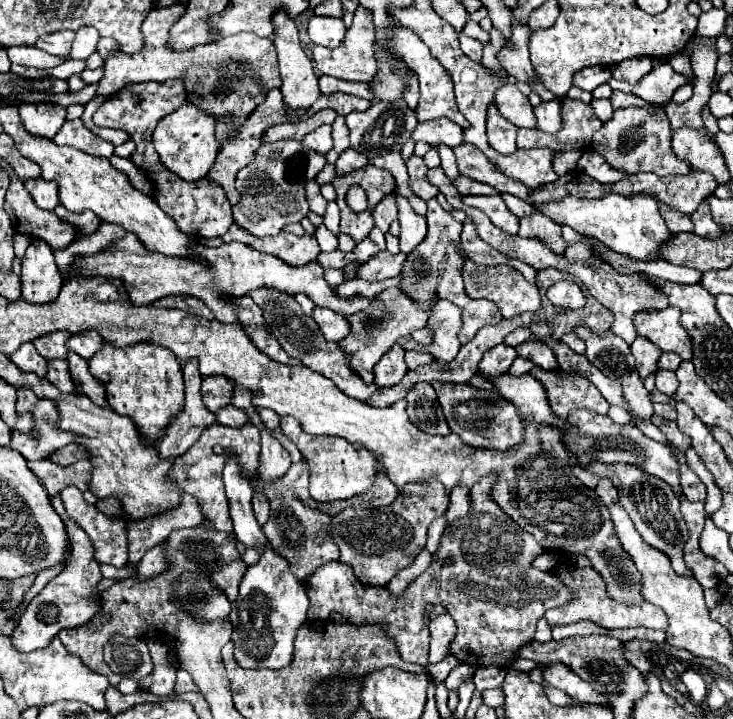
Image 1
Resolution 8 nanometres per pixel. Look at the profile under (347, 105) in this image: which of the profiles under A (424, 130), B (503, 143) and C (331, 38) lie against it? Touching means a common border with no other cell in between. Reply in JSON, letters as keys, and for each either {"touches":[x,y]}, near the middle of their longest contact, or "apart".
{"A":"apart","B":"apart","C":"apart"}

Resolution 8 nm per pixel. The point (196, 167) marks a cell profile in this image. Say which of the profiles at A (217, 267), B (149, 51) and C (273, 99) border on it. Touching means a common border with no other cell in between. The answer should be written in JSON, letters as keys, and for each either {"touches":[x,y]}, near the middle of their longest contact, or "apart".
{"A":"apart","B":{"touches":[212,116]},"C":{"touches":[214,161]}}

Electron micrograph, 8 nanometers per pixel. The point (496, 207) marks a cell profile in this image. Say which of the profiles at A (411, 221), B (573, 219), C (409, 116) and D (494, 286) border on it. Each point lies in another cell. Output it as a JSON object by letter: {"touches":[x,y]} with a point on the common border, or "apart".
{"A":"apart","B":"apart","C":"apart","D":"apart"}

